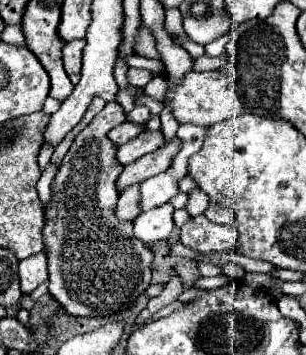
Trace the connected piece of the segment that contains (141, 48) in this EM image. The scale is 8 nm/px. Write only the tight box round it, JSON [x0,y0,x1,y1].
[134,23,162,59]

